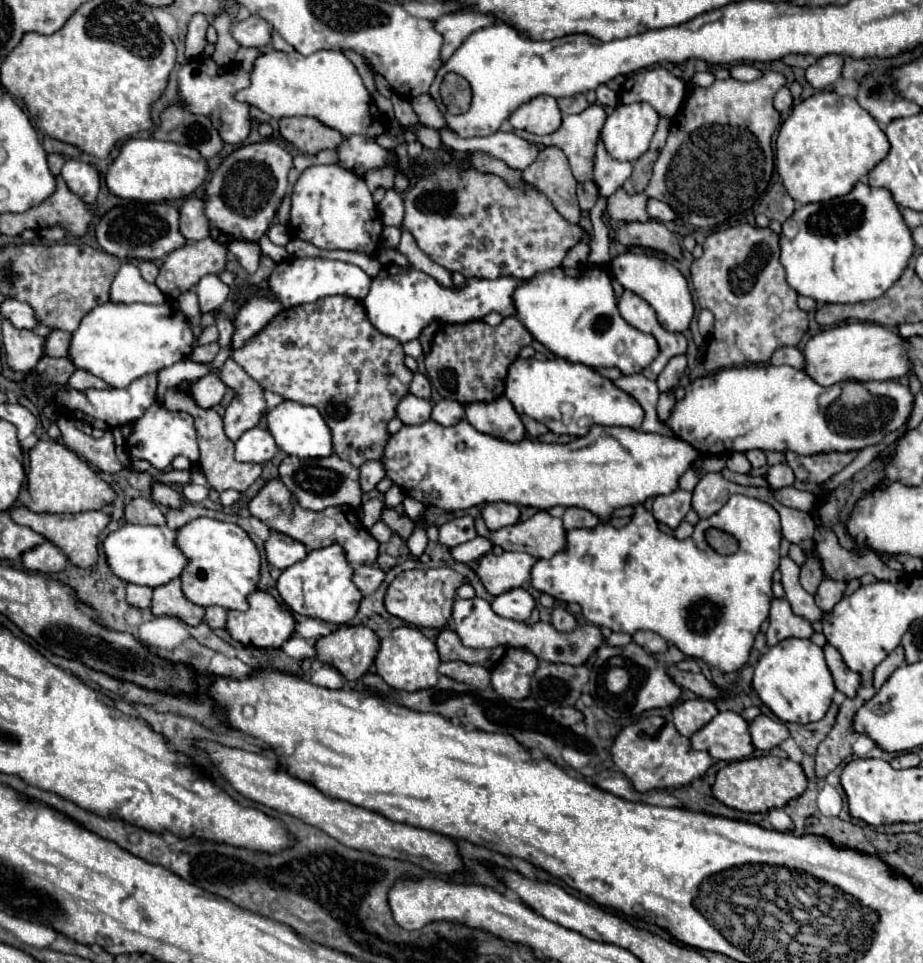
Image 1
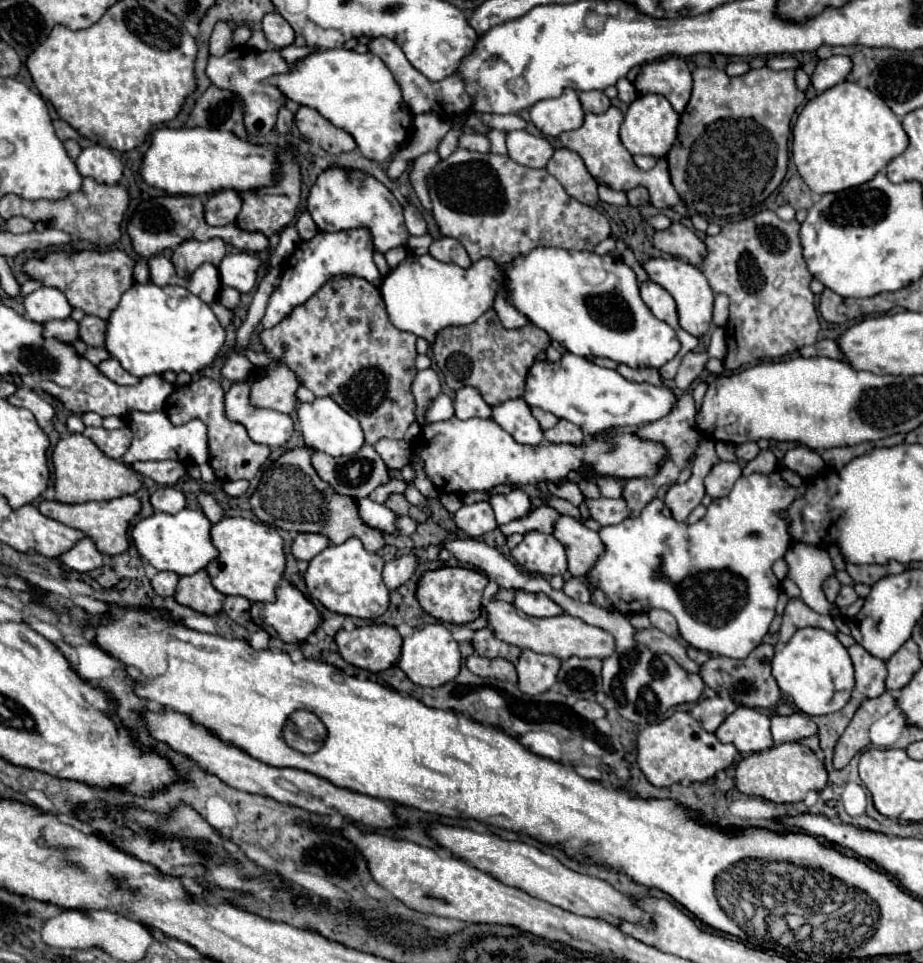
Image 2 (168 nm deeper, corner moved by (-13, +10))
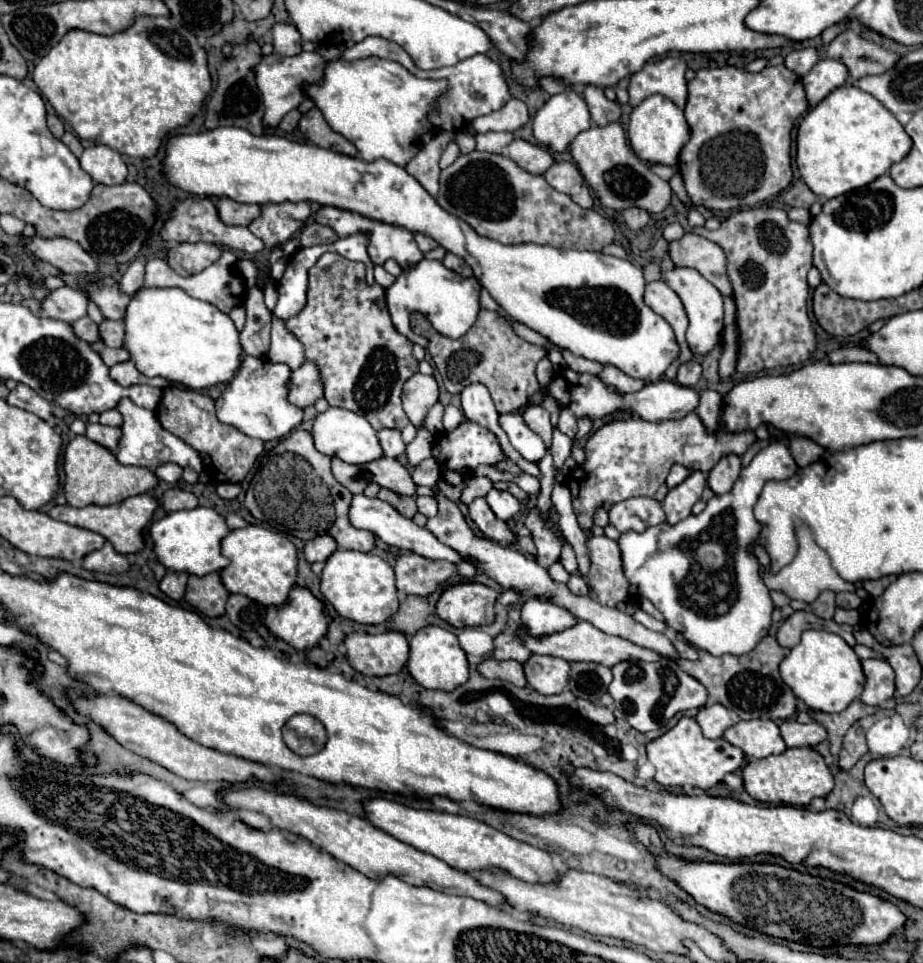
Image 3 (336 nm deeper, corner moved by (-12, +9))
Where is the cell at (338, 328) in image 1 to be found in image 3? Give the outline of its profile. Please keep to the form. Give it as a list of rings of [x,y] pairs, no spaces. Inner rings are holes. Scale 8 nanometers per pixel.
[[[325,253],[319,257],[317,265],[309,269],[309,291],[307,305],[301,313],[287,321],[287,329],[305,345],[307,361],[319,365],[321,381],[325,385],[325,399],[331,407],[349,409],[363,415],[373,429],[403,429],[409,419],[401,407],[403,383],[419,371],[419,363],[413,357],[413,343],[403,337],[391,323],[385,289],[381,285],[365,283],[365,265],[349,261],[337,253]]]

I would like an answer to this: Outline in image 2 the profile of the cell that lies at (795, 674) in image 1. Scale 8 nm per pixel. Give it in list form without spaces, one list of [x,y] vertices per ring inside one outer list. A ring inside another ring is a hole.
[[[822,628],[798,630],[784,644],[784,648],[774,654],[772,676],[776,678],[782,694],[790,696],[796,708],[808,716],[822,716],[842,710],[854,688],[854,668],[848,650],[834,634]]]

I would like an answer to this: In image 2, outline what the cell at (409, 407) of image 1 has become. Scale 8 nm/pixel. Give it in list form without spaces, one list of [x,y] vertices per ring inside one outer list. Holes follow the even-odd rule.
[[[438,394],[426,408],[426,422],[440,422],[452,416],[454,416],[452,398],[448,398],[446,394]]]

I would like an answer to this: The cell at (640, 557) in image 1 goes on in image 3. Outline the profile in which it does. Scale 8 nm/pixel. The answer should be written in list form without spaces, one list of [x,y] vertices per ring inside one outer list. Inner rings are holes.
[[[775,441],[761,449],[753,461],[741,469],[739,479],[733,489],[723,495],[715,495],[707,501],[707,507],[699,515],[689,515],[677,525],[655,525],[645,533],[627,531],[619,537],[623,571],[631,581],[629,597],[635,601],[639,595],[647,597],[665,617],[667,625],[681,633],[693,647],[705,649],[711,655],[743,655],[749,653],[769,631],[773,601],[769,589],[759,575],[757,559],[747,551],[747,547],[757,539],[761,525],[753,517],[753,505],[767,481],[789,479],[797,473],[797,463],[793,461],[785,443]]]

